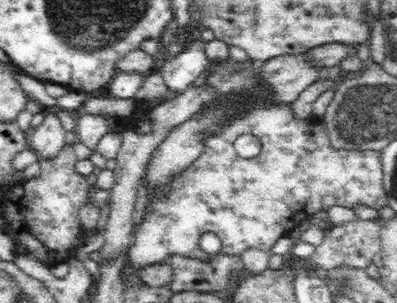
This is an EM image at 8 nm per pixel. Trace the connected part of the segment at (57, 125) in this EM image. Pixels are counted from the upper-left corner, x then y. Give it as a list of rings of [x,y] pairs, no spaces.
[[[45,113],[44,122],[28,132],[28,139],[39,159],[52,158],[66,146],[66,129],[57,115]]]

